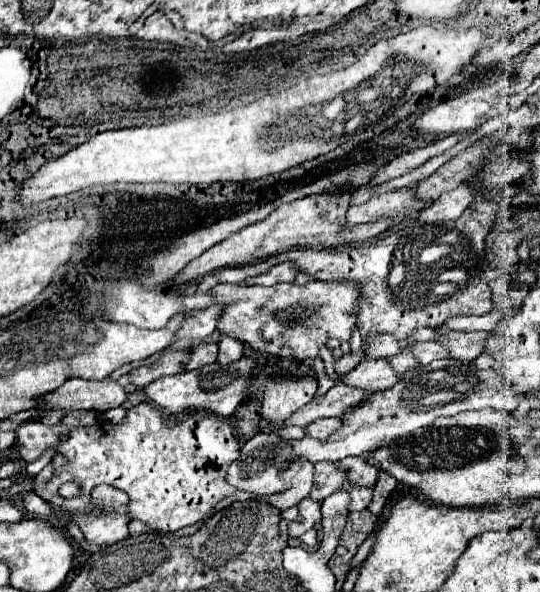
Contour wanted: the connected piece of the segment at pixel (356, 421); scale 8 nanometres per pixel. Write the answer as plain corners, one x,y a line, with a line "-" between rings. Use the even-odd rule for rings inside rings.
443,358
435,360
427,366
415,366
405,372
403,380
393,388
383,392
373,392
369,400
359,404
357,408
349,408
343,414
343,422
339,432
333,432
327,440
313,440
311,436
303,436
301,440
287,440
293,450
293,458
283,462
283,470
287,470
299,456
307,456
311,464
317,462
337,462
347,456
365,456
375,448
393,442
399,436
407,436
409,432
429,426
439,416
455,416
463,410
483,410
495,408
513,412
517,408
519,398
505,388
503,378
497,370
479,370
473,362

